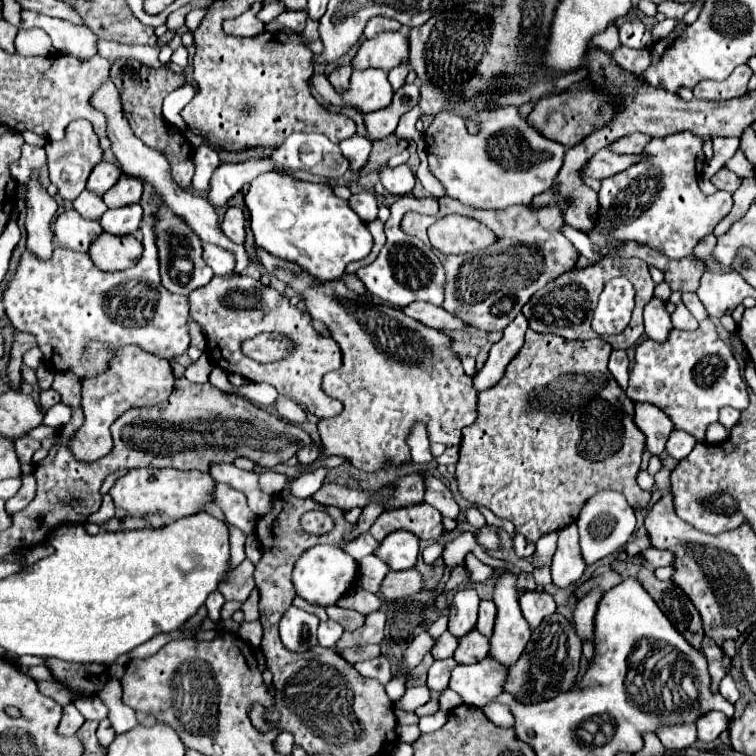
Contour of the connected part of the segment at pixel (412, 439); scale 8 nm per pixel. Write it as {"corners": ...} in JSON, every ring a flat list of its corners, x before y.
{"corners":[[416,425,412,427,412,433,408,433,408,445,410,445,410,455,414,463,428,463,432,461,430,455,430,441,428,441,428,431,424,429,424,425]]}

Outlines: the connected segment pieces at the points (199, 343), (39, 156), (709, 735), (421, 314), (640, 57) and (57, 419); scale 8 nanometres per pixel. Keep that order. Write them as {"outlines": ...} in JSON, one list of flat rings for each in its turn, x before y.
{"outlines":[[[190,319,190,325,192,325,192,327,190,327,190,331,192,331,192,333,190,333,190,335,192,335,192,345,196,345,198,349,202,349,202,351,204,351,204,349,206,349,204,331,200,329,200,325,198,325,194,319]],[[24,145,22,147,22,157,18,161,14,161,12,165,8,165,8,171,10,171,12,179,16,179,22,185,34,173,38,173,42,169,42,165,46,165,44,149,42,147,34,147,34,145]],[[708,711,696,721,696,727,698,727,698,739,710,743,716,741,722,731,728,729,728,719,720,711]],[[412,303,406,307,400,307,408,317,420,321,422,325,436,329,436,331,450,331,450,329,464,329,468,327,452,313,446,313,442,307,436,307,432,303]],[[618,47,612,53,612,59,624,59,624,69,628,69,632,75,644,79,644,69,652,61,650,49,630,49,630,47]],[[58,403,58,405,54,405,52,409,48,409,46,411,46,415,44,415,44,425,48,425,48,427,54,427,54,429,62,429,68,421,70,421,70,417,72,417,72,411,70,411,70,407,66,407,66,405,62,405,62,403]]]}

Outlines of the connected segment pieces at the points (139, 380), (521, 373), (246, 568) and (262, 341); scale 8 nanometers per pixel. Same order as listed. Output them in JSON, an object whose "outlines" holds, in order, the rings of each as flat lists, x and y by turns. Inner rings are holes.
{"outlines":[[[136,345,122,347,114,355,108,371,104,371,100,377,82,381,82,409,84,409,86,421,80,427,80,431,70,439,70,443,72,443,70,451,80,461,96,461,96,459,104,457,106,453,110,453,110,449,112,449,110,425,114,423,114,419,132,407,158,405,172,393,174,381,176,381,176,377,166,359,146,353]],[[528,329,526,343,508,363,504,377,492,389,478,395,478,421,464,429,460,461,456,465,462,497,470,503,486,505,496,517,512,521,516,531,530,543,536,543,540,535,560,531,574,523,586,499,602,489,618,491,626,497,630,507,644,509,650,501,650,493,642,491,636,483,644,453,644,435,632,421,634,401,626,395,622,399,622,389,606,367,610,353,610,343,600,337,590,341,566,341,558,335],[568,377,570,385,558,385]],[[244,559,238,567,228,571,228,581,224,581,224,585,220,585,220,593,226,597,226,601,240,601,244,603,250,595,250,591,254,589,254,565]],[[262,333,244,341,242,345,242,353,260,363,278,361,286,357,290,351,292,351,292,343,288,343,284,335,280,337,280,333]]]}

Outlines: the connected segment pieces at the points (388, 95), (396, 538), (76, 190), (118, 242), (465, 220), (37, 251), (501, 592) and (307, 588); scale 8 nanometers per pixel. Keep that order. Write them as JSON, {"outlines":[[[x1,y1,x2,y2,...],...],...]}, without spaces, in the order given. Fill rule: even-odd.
{"outlines":[[[382,69,354,71,348,93,336,93,330,81,320,73,312,75,312,87,332,105,348,105,360,109,362,113,384,109,394,95,388,81,388,73]],[[394,531,378,543,374,555,382,559,392,571,404,571,416,565,418,551,420,551,420,539,414,533]],[[78,119,72,125,68,125,64,141,60,141,60,143,54,143,54,141,46,143,44,149,48,153,50,181,58,187,58,193,62,195,62,199,74,201,84,191,92,167,102,159,102,149,98,145,96,133,92,131,92,125,88,121,84,121,84,119]],[[100,233,100,237,96,237,96,241,90,245,90,259,92,263,102,269,102,271,122,271,122,269,128,269,128,267,134,267,136,261,140,259,142,255,142,243,132,237,132,235,112,235,112,233]],[[448,215,438,219,428,229,428,237,432,247,438,251,456,255,486,249,498,241,498,237,480,221,462,215]],[[32,177,26,183,26,229,28,229,28,249,38,259,48,259,52,255,52,231,50,221,58,209,54,197,48,195,44,185]],[[504,571,494,583,494,603,498,607,494,633,490,637,490,655,510,667,522,655,530,641,530,625,524,621,518,605,516,573]],[[314,545,308,551,304,551,296,561,292,571,292,583,296,593,304,597,308,603,328,607,334,605,354,585,356,571,358,571,356,561,350,555,346,555,342,549,334,545]]]}

